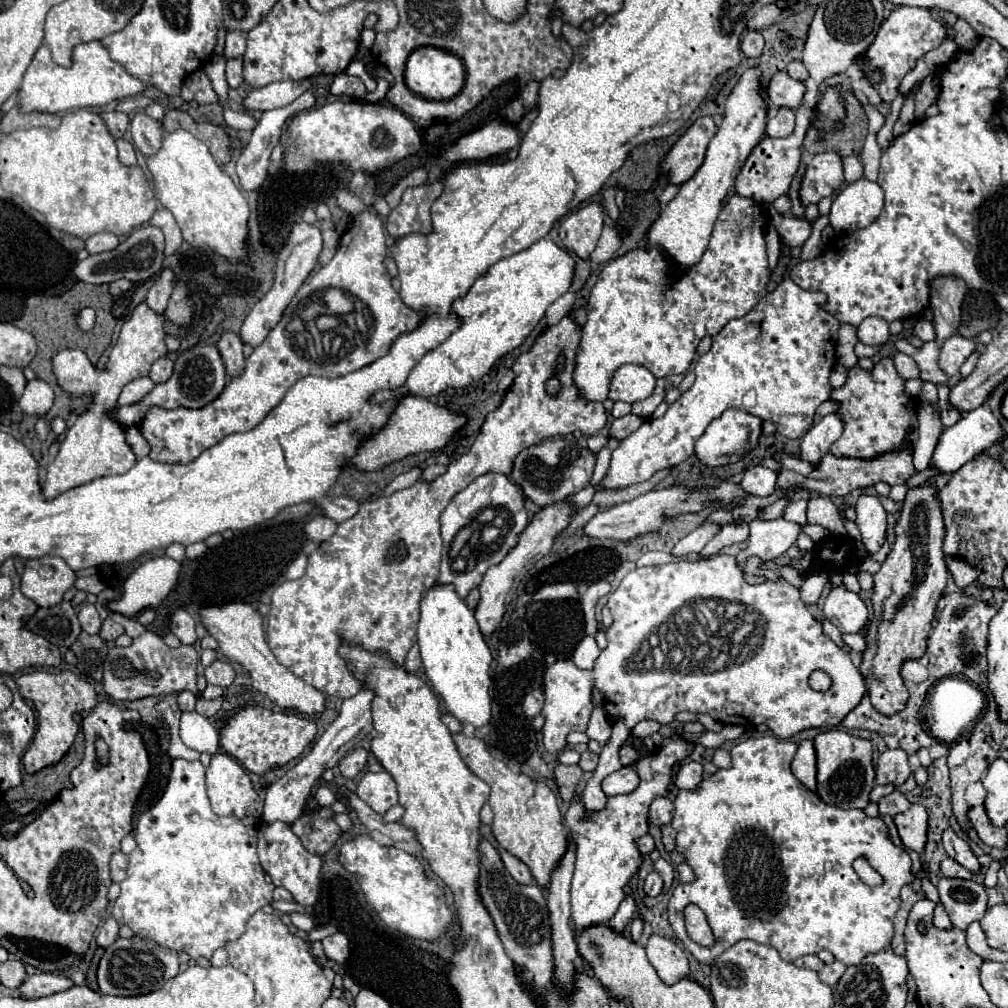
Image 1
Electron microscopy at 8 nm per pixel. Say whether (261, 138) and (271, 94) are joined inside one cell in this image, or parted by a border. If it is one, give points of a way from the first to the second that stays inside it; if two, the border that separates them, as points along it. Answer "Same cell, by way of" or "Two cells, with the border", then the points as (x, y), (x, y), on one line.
Two cells, with the border (258, 114), (285, 107), (293, 103), (302, 93), (314, 90)

